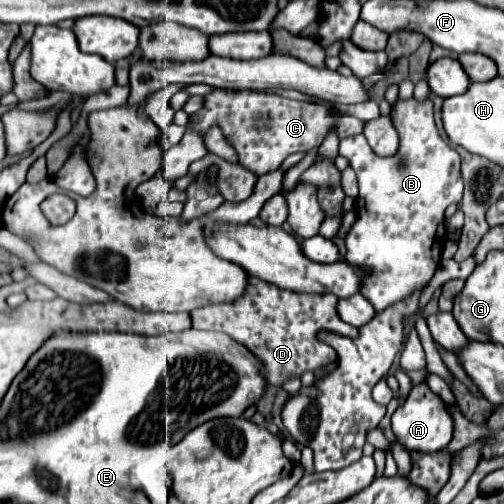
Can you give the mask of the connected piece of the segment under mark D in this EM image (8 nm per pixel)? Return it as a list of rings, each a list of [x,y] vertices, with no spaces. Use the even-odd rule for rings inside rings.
[[[250,278],[246,292],[238,300],[196,308],[190,312],[190,316],[196,330],[224,332],[252,350],[252,354],[256,354],[264,366],[264,376],[268,378],[270,390],[274,390],[274,386],[280,388],[292,376],[300,378],[308,370],[314,372],[316,368],[336,362],[338,354],[334,348],[316,340],[316,332],[320,328],[334,330],[350,338],[358,336],[358,328],[340,320],[336,304],[338,300],[332,298],[332,294],[324,294],[324,298],[316,298],[316,294],[292,294],[260,278]],[[274,322],[284,326],[274,326]]]

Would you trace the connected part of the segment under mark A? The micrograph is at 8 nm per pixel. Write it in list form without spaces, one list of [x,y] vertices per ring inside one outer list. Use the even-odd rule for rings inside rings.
[[[422,380],[412,388],[406,402],[392,414],[392,432],[396,436],[396,442],[402,444],[408,452],[438,452],[452,440],[454,418],[444,400],[428,388],[426,380]]]

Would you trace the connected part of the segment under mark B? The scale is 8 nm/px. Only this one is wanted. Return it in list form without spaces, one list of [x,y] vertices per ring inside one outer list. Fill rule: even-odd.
[[[398,98],[390,110],[392,124],[400,136],[400,146],[394,156],[378,156],[368,146],[364,134],[346,136],[340,140],[338,154],[350,160],[360,184],[360,194],[356,198],[356,222],[346,234],[346,260],[350,264],[360,264],[372,268],[372,276],[366,278],[360,294],[366,296],[376,312],[384,310],[392,302],[406,298],[414,288],[422,288],[434,276],[440,252],[446,242],[444,228],[444,210],[450,204],[458,204],[462,198],[462,174],[460,174],[460,156],[452,150],[438,134],[434,124],[434,104],[430,98],[418,102],[416,98],[402,100]]]

